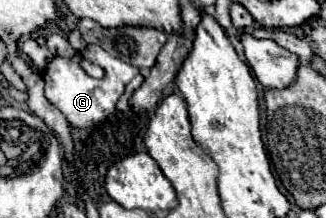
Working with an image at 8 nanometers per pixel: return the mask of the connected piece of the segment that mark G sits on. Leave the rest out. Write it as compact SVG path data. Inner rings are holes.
M88 44L86 50L78 52L72 60L60 58L56 56L50 66L44 72L44 82L46 82L46 98L66 116L66 120L74 126L74 128L88 128L92 124L98 124L102 120L106 120L108 116L112 116L118 98L122 96L126 84L138 74L138 68L110 56L106 50L102 50L96 44ZM80 58L88 58L94 64L102 66L106 70L106 76L102 80L90 78L82 68L80 68Z

